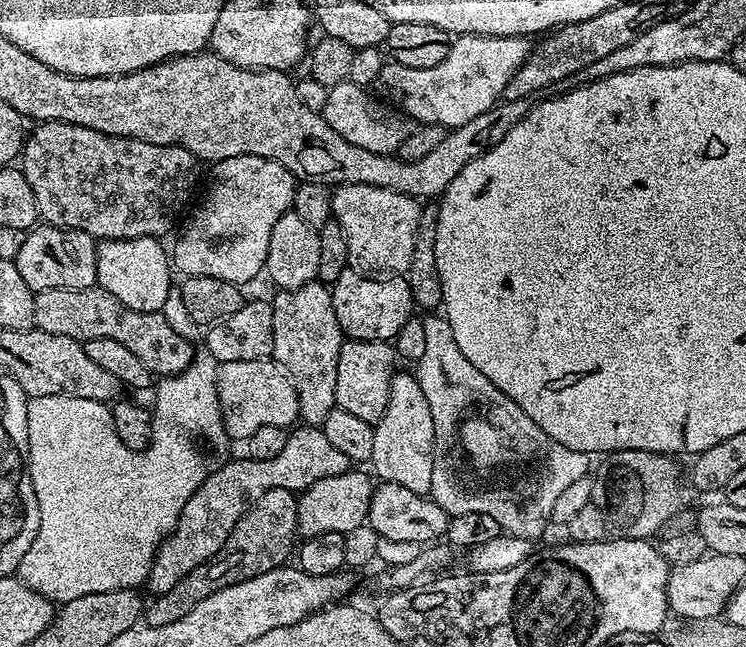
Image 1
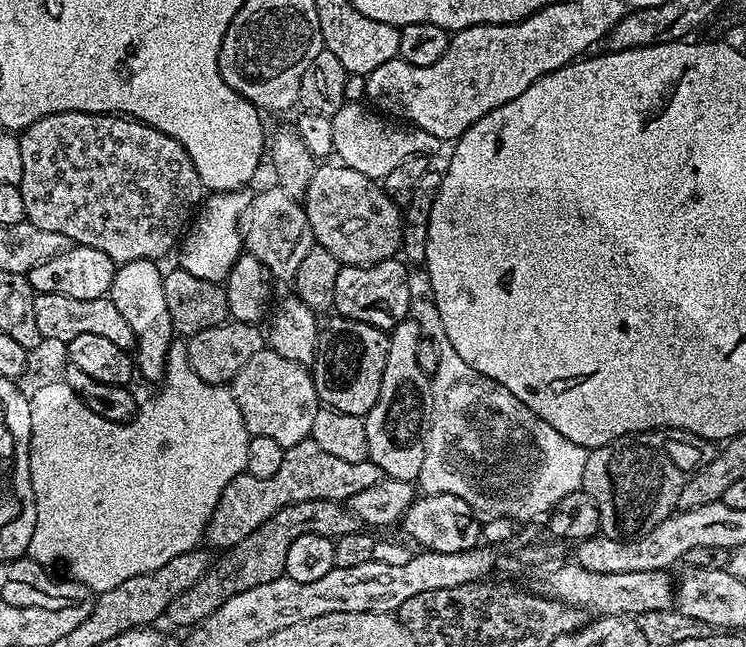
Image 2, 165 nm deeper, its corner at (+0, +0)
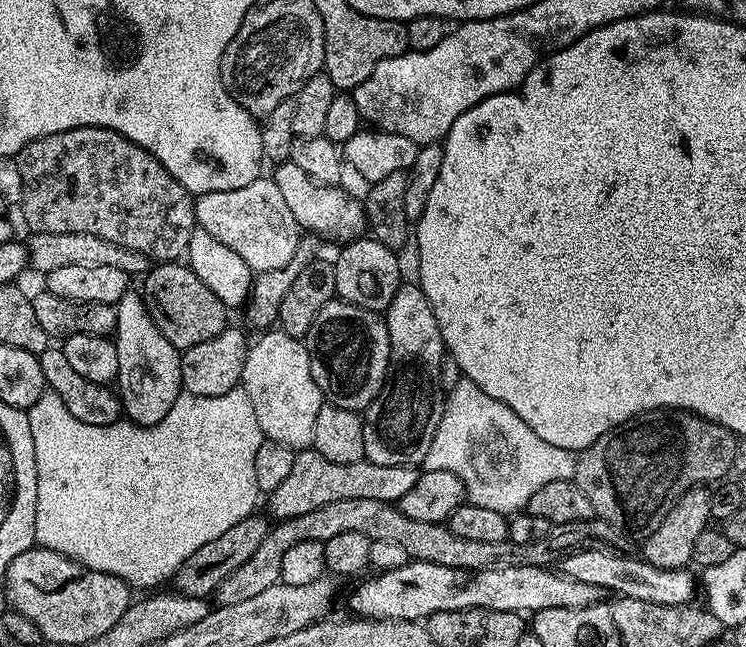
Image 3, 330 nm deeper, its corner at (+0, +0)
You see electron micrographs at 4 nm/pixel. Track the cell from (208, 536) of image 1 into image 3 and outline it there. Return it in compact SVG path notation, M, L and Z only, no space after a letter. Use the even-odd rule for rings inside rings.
M300 450L294 458L294 470L290 470L282 486L267 493L267 515L276 522L298 518L298 514L310 514L310 510L318 510L318 506L326 506L326 502L342 502L342 498L374 498L374 502L396 504L419 477L420 472L410 464L382 466L367 458L343 464L330 462L330 458L322 458L315 450Z

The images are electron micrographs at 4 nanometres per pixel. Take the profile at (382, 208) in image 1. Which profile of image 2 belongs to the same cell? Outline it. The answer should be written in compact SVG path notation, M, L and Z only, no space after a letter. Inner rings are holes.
M339 162L321 163L314 170L314 178L310 178L310 186L302 198L302 203L306 218L310 222L313 241L319 247L330 250L330 254L334 254L334 258L338 258L341 265L377 264L393 259L401 251L400 239L404 233L401 205L395 204L377 181L366 178L366 174L358 174L358 170L345 168Z

